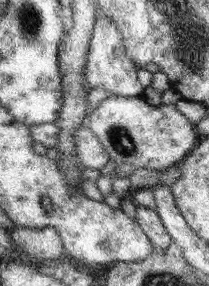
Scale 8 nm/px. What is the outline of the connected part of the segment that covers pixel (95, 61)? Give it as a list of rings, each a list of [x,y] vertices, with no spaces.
[[[104,16],[98,17],[95,21],[93,36],[90,40],[88,59],[86,59],[85,78],[86,89],[88,90],[88,110],[86,116],[92,113],[94,107],[110,96],[142,97],[144,88],[137,78],[137,67],[132,60],[126,57],[123,41],[116,29],[116,25],[111,23]]]

